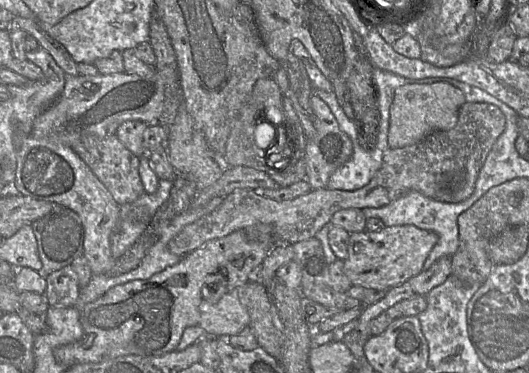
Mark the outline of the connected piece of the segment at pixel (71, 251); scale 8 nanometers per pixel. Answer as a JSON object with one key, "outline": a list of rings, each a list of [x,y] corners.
{"outline":[[[56,205],[49,214],[34,221],[31,226],[37,240],[38,253],[43,266],[39,273],[43,274],[45,277],[54,271],[70,265],[75,258],[83,254],[84,227],[81,218],[73,210]]]}

